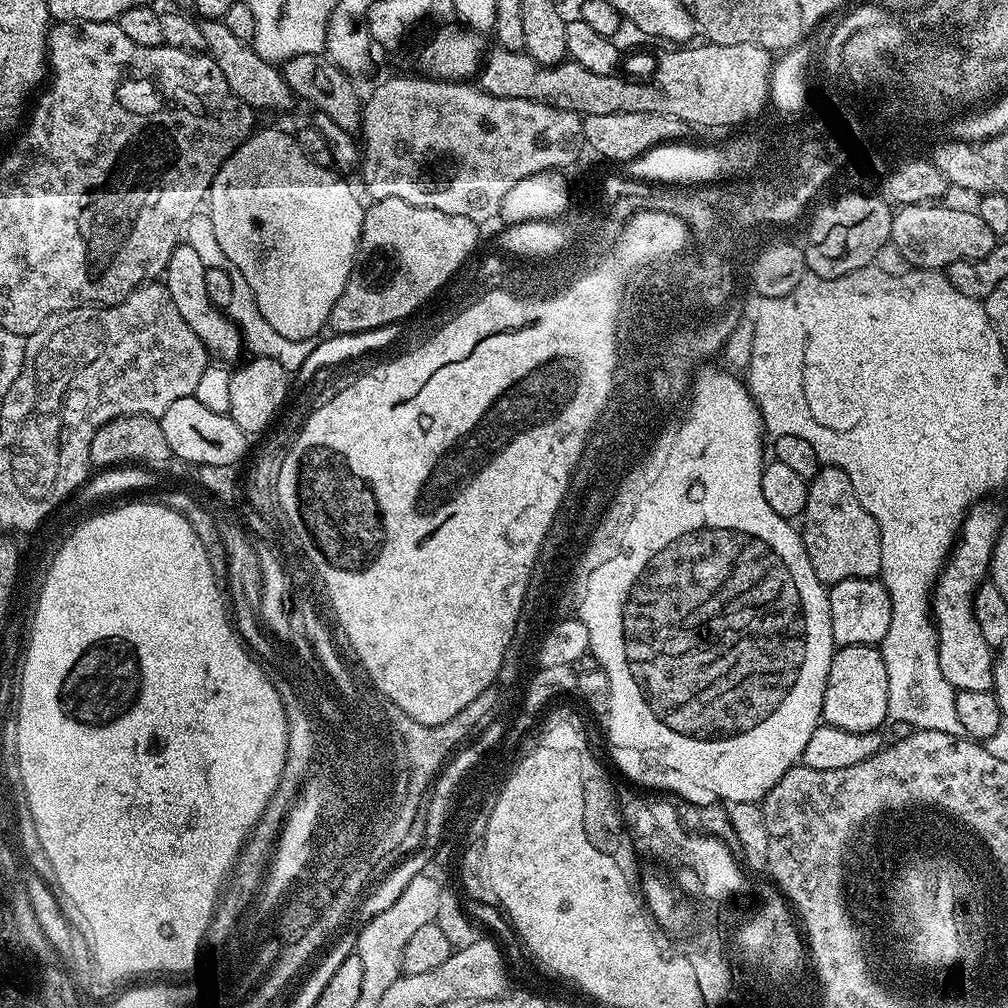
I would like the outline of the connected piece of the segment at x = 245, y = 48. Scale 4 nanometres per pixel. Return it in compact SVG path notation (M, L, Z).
M200 20L202 38L207 55L222 70L222 78L242 102L246 102L254 110L262 108L266 112L288 112L294 103L290 86L284 81L284 73L273 61L264 60L252 49L247 40L239 40L230 30L226 30L223 20Z

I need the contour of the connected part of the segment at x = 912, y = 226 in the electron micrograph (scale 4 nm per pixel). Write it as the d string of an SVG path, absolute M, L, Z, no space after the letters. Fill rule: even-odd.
M939 203L906 204L895 209L892 217L891 247L900 251L905 265L916 270L947 270L959 260L984 260L998 243L998 237L982 222L979 211L940 208Z

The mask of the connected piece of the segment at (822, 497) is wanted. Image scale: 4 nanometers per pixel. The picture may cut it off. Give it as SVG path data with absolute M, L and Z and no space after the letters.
M821 467L815 477L808 481L808 497L802 517L802 535L806 554L810 558L810 566L814 566L814 574L825 586L831 586L849 580L850 578L866 578L867 580L879 577L880 567L882 566L882 542L880 541L880 531L878 522L858 502L854 494L854 486L850 486L850 478L837 468Z

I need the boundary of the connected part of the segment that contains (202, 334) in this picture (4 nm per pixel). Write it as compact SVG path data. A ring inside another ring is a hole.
M187 242L177 244L174 254L170 254L170 262L164 271L162 282L166 286L170 298L174 298L174 306L178 306L178 314L182 314L182 318L186 318L186 326L190 326L190 330L194 330L194 334L198 334L198 338L204 343L209 353L215 359L217 356L220 359L217 361L220 362L236 359L239 361L240 352L242 353L240 329L227 314L209 302L206 294L206 265Z

